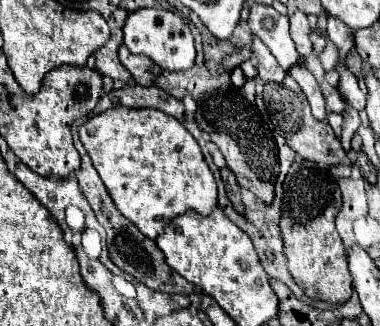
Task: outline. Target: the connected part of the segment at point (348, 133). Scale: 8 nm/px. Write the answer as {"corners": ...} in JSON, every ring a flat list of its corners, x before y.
{"corners":[[346,108,343,115,344,121,340,141,344,150,348,152,349,149,351,149,351,140,356,134,356,130,358,130,362,123,360,117,358,116,359,112,354,108]]}

